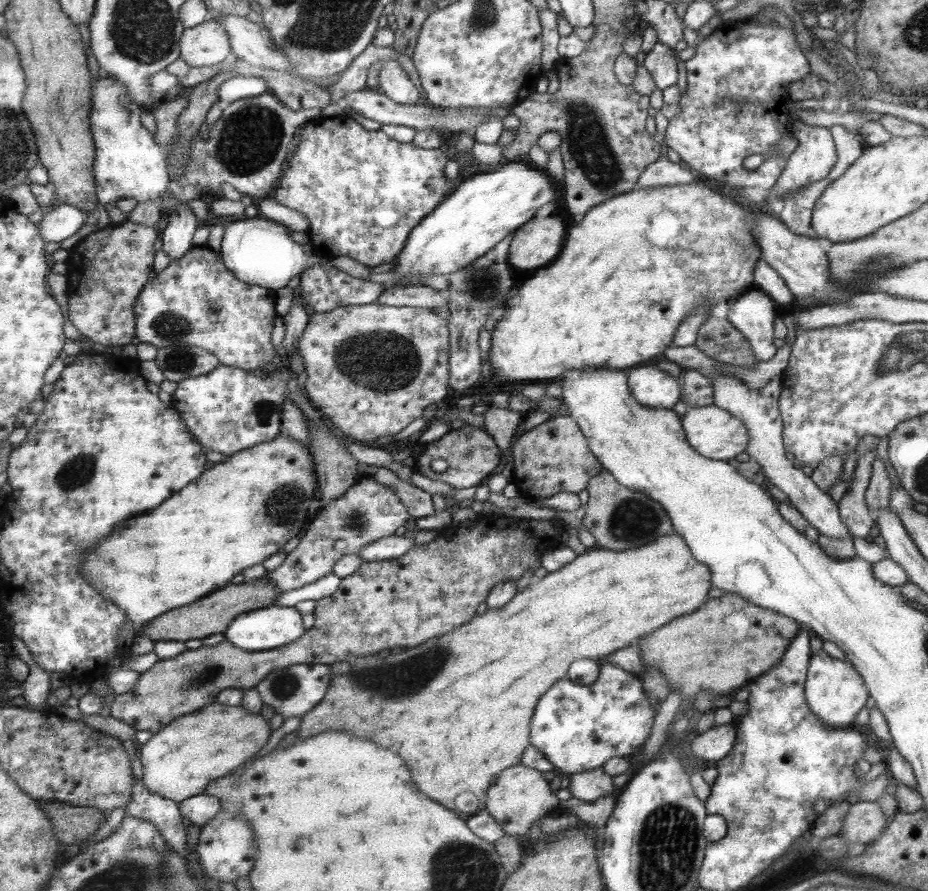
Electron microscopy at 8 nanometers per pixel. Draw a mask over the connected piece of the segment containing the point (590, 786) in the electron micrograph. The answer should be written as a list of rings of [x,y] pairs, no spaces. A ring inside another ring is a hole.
[[[602,768],[570,775],[567,788],[573,798],[583,802],[593,802],[615,791],[612,778]]]

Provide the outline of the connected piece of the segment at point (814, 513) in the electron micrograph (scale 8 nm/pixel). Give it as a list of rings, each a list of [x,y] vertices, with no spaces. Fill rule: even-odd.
[[[717,372],[717,376],[713,376],[710,380],[711,386],[714,387],[712,406],[721,407],[722,410],[734,415],[745,424],[750,436],[746,452],[761,466],[768,482],[787,495],[788,502],[817,530],[818,534],[823,534],[827,538],[851,539],[852,534],[847,531],[847,527],[839,519],[836,503],[825,492],[817,488],[817,485],[801,469],[794,468],[792,462],[785,457],[786,450],[781,436],[782,419],[778,412],[781,375],[771,377],[765,386],[757,390],[749,390],[743,382],[723,372]]]

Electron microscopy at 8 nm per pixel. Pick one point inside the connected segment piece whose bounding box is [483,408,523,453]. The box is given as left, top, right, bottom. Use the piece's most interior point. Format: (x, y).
(500, 424)

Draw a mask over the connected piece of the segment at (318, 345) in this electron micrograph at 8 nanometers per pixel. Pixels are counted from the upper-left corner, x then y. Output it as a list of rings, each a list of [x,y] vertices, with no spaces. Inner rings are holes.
[[[365,304],[359,306],[343,306],[333,310],[312,314],[307,325],[296,343],[295,352],[301,356],[304,362],[307,378],[304,382],[306,398],[309,398],[311,405],[323,416],[326,423],[335,431],[344,434],[344,437],[354,442],[369,445],[375,442],[379,436],[392,436],[405,428],[409,422],[421,417],[421,412],[429,404],[438,404],[441,398],[447,394],[447,356],[450,356],[450,348],[447,348],[447,324],[445,319],[430,309],[415,307],[380,306],[379,304]]]

